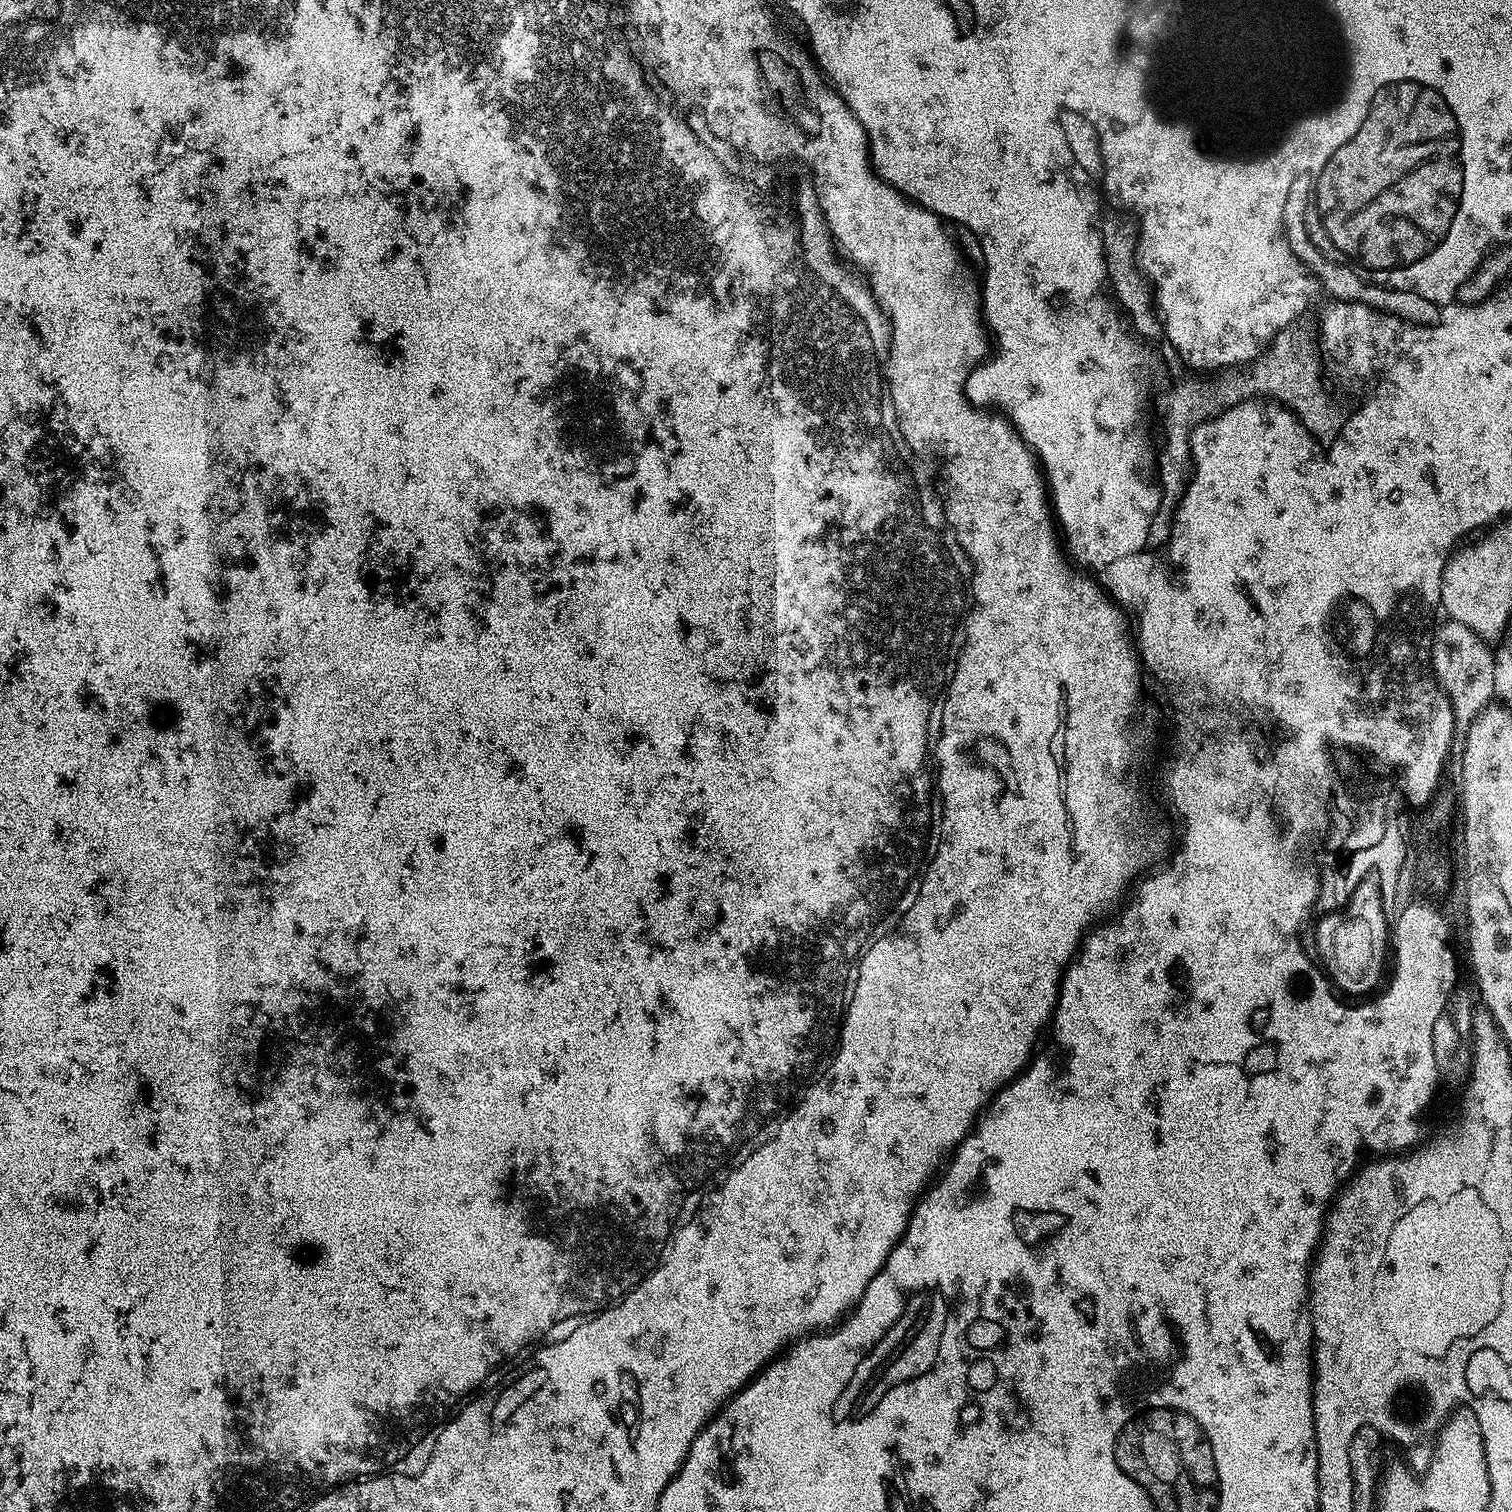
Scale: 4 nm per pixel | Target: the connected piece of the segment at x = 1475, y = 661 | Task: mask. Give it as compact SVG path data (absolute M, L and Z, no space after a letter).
M1447 621L1433 637L1429 649L1429 667L1436 683L1450 698L1454 712L1455 732L1452 735L1449 759L1458 764L1465 754L1466 736L1474 718L1484 708L1489 707L1495 697L1494 664L1495 655L1489 645L1479 636L1456 621Z

